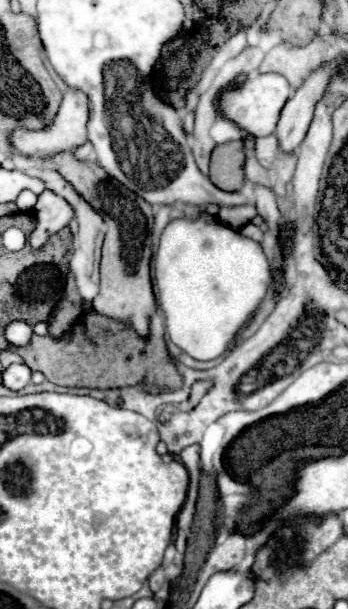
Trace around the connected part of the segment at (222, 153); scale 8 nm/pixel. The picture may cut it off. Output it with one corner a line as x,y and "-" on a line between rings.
226,142
212,150
210,180
224,192
238,192
244,184
242,142

